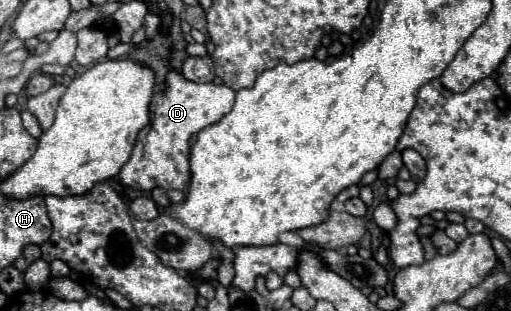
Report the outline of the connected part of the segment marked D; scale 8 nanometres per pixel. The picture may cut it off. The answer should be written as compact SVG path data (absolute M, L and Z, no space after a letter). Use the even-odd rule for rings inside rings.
M168 73L164 93L152 99L152 119L138 133L134 151L118 173L120 181L136 191L152 191L156 187L164 187L164 191L188 191L188 179L192 179L192 171L188 171L190 135L226 115L234 105L234 95L236 93L226 85L192 83L186 81L180 73Z

